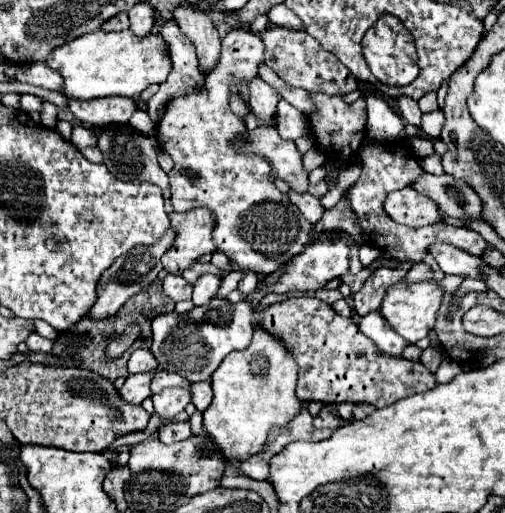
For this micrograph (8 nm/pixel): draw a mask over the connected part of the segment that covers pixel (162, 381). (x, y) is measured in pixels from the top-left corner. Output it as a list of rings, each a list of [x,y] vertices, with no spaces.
[[[168,371],[156,373],[156,377],[152,381],[152,387],[150,387],[152,393],[158,393],[158,391],[162,391],[166,387],[180,387],[180,389],[190,391],[192,389],[192,383],[188,379],[184,379],[184,377],[180,377],[178,373],[168,373]]]

